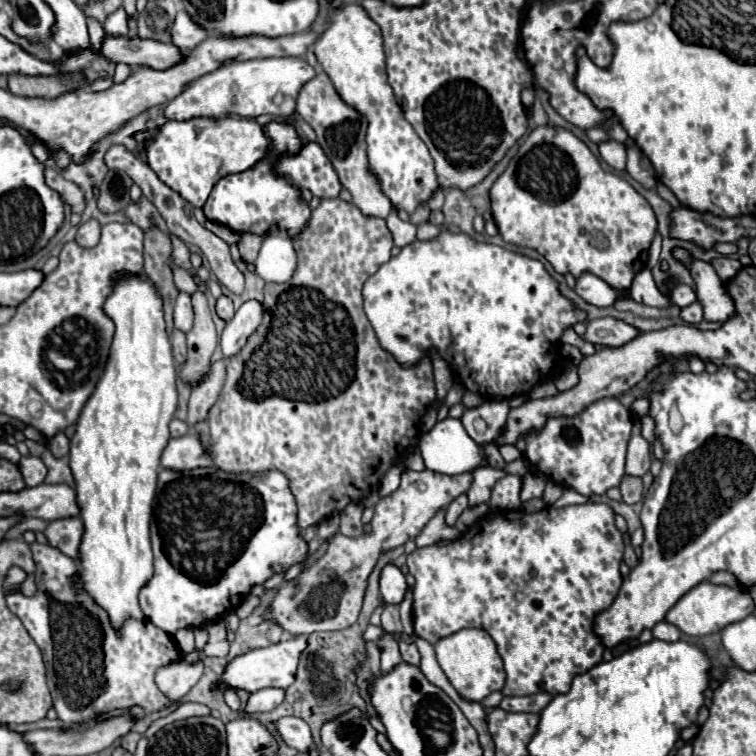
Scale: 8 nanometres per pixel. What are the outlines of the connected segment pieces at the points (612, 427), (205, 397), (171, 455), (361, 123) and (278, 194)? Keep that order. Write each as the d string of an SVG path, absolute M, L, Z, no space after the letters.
M617 398L595 400L575 416L549 416L541 430L531 430L527 434L523 458L529 462L531 472L539 472L555 484L573 488L585 496L605 494L609 488L619 486L619 482L625 476L625 452L627 452L627 442L633 430L633 420L635 420L633 412L627 410Z
M227 358L219 360L219 362L213 362L211 374L207 374L207 382L201 382L191 392L187 415L187 424L189 426L195 426L197 422L207 420L207 414L209 414L211 406L215 404L215 400L217 400L217 396L221 392L223 380L225 380L225 364L227 364Z
M197 434L171 438L161 454L161 468L185 472L185 470L201 468L201 466L213 466L213 462L209 452L201 446Z
M325 72L317 74L311 82L307 82L303 86L303 90L299 92L299 98L297 98L297 114L315 130L319 146L323 146L327 158L333 162L333 166L339 174L339 180L351 192L353 204L365 216L387 218L387 214L393 210L393 204L383 194L381 182L379 182L377 174L371 170L369 160L367 160L365 134L367 134L369 122L353 106L349 106L347 102L341 100L341 96L337 94L333 82L329 80L329 76Z
M267 158L267 162L259 162L255 170L245 170L243 174L229 174L227 178L221 178L215 184L215 190L211 192L203 212L209 220L225 224L239 234L265 234L271 224L277 224L279 230L285 230L289 236L303 230L311 214L309 206L301 202L299 190L293 188L285 178L275 178L275 174L271 174L271 158Z

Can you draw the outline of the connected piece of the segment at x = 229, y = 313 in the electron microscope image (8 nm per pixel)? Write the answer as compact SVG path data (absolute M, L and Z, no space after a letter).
M221 296L221 298L217 300L217 314L219 314L225 322L229 322L229 320L233 318L235 310L233 310L233 302L231 302L231 298Z

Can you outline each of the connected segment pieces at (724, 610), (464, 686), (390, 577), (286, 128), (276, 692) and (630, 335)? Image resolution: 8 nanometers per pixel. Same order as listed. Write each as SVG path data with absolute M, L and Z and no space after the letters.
M709 580L697 584L695 588L691 588L665 616L667 622L675 624L681 632L689 634L689 636L705 636L705 634L713 634L723 630L725 626L739 622L747 616L751 616L755 612L755 604L753 598L749 596L749 592L743 586L731 588L731 586L717 586L711 584Z
M467 628L459 630L447 638L441 638L435 644L435 654L441 670L453 684L453 688L459 692L463 700L469 702L481 702L485 696L489 696L495 690L501 690L505 684L505 670L503 660L497 654L493 638L485 630Z
M393 564L385 566L379 582L381 582L381 596L383 596L385 604L401 604L403 602L405 592L407 592L407 582L405 582L403 572L397 566L393 566Z
M267 124L265 126L267 136L271 138L271 142L275 142L275 154L295 154L295 150L299 150L299 134L295 132L295 128L291 124Z
M263 688L251 694L247 702L247 712L257 714L257 712L269 712L277 708L285 700L285 690L283 688Z
M599 318L599 320L589 320L587 322L587 332L583 340L599 346L623 346L629 340L633 340L639 332L619 320L613 318Z

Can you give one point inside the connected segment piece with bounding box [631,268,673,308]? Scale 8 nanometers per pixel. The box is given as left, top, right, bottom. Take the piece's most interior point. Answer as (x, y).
(644, 290)

